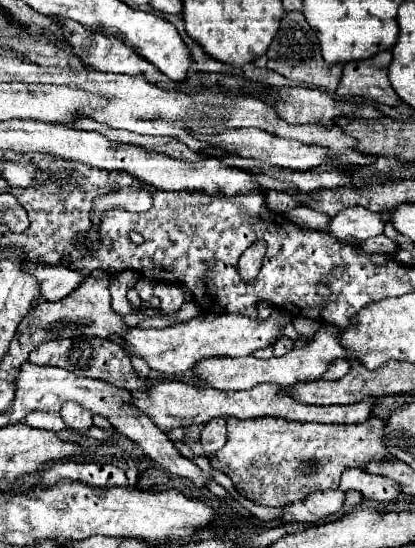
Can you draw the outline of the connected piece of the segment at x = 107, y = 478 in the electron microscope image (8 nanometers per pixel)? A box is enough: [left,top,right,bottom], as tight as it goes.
[36,461,128,487]

